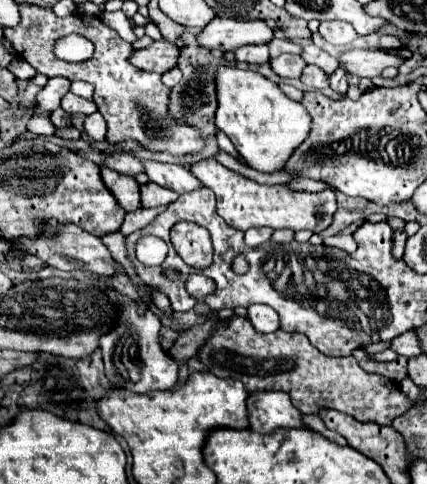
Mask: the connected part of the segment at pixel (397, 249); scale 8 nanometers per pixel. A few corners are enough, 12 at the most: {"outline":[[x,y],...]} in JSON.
{"outline":[[394,230],[392,256],[402,260],[408,236],[404,230]]}

